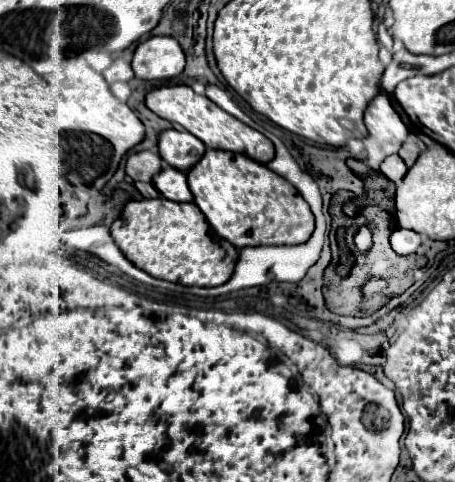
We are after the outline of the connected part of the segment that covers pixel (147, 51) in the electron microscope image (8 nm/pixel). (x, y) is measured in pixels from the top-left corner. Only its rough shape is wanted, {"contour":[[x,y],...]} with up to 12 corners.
{"contour":[[174,37],[138,43],[132,71],[138,79],[182,73],[184,53]]}

